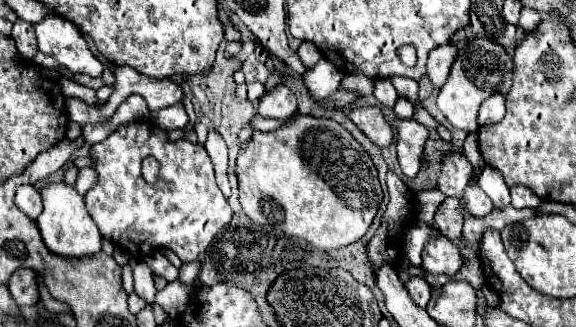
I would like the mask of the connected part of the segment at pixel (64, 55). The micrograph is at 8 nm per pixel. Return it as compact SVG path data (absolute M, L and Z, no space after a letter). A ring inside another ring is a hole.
M44 17L34 25L38 51L54 57L60 67L72 73L84 73L90 77L102 77L104 65L92 55L86 39L78 27L62 17Z

